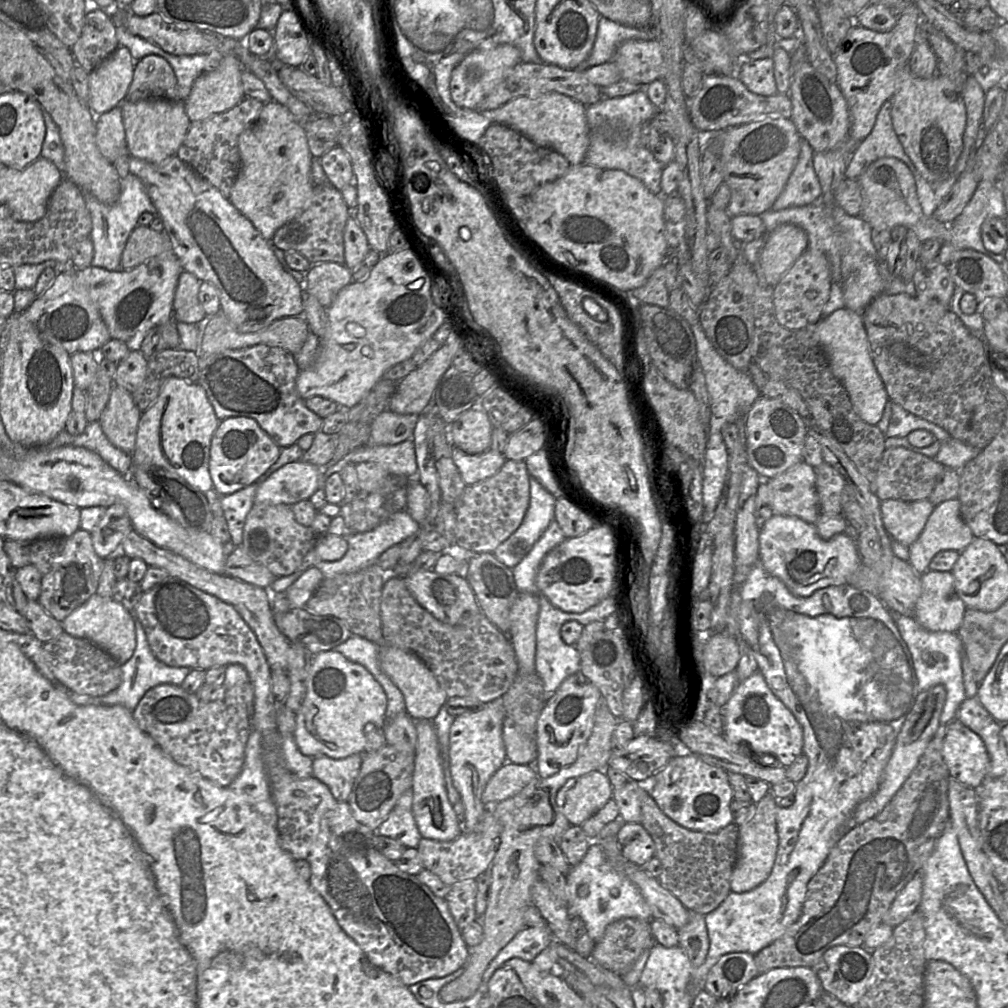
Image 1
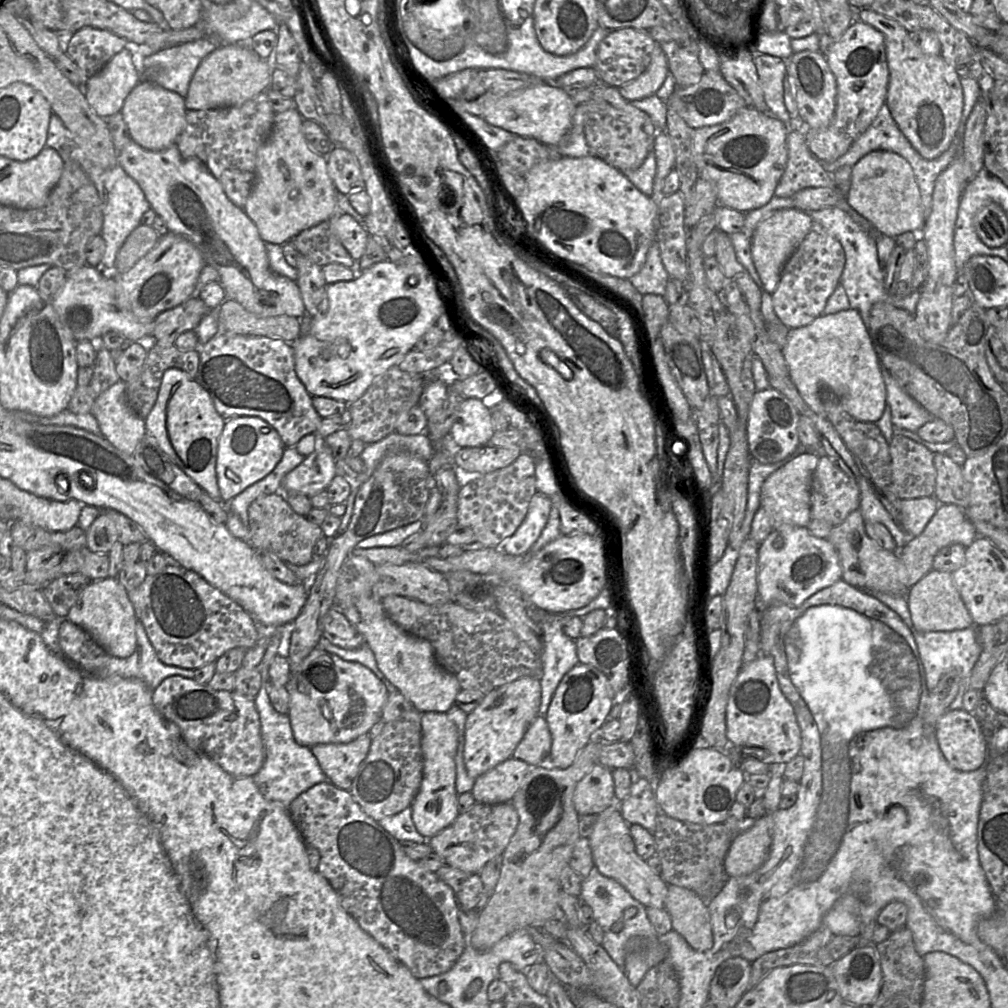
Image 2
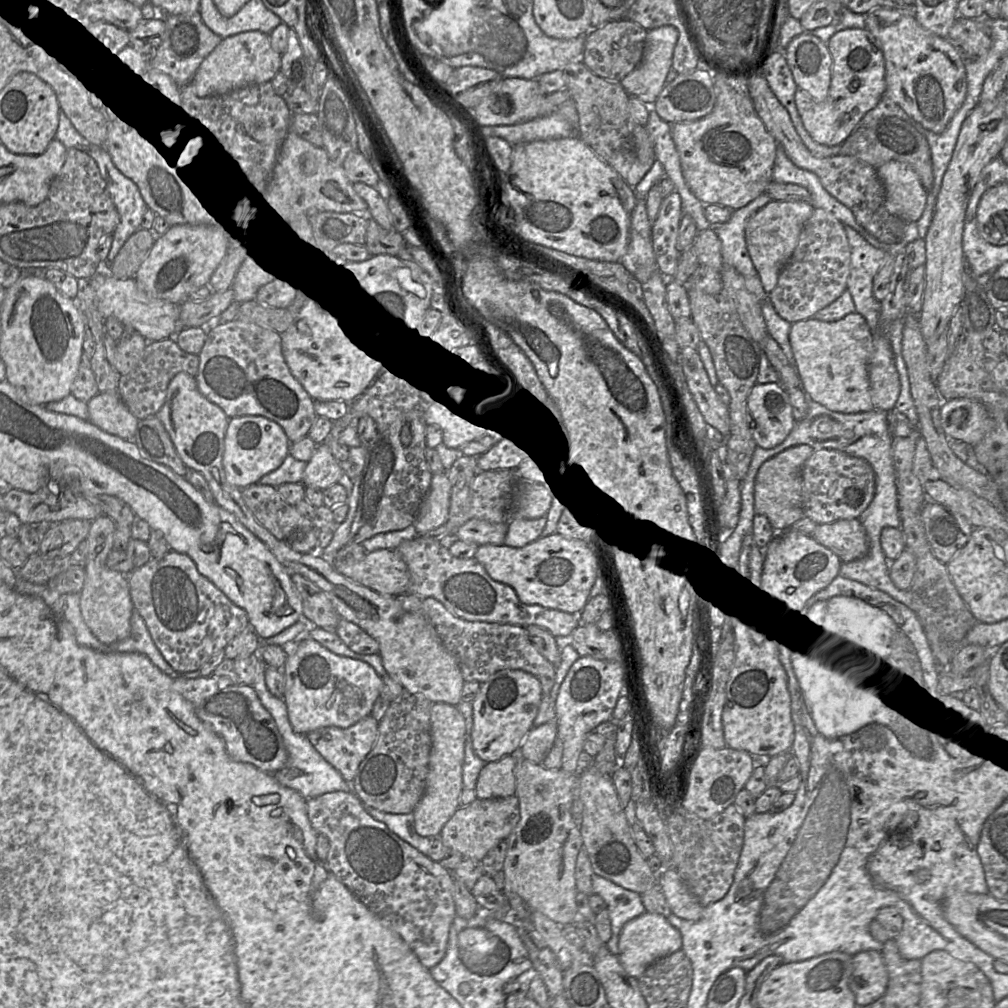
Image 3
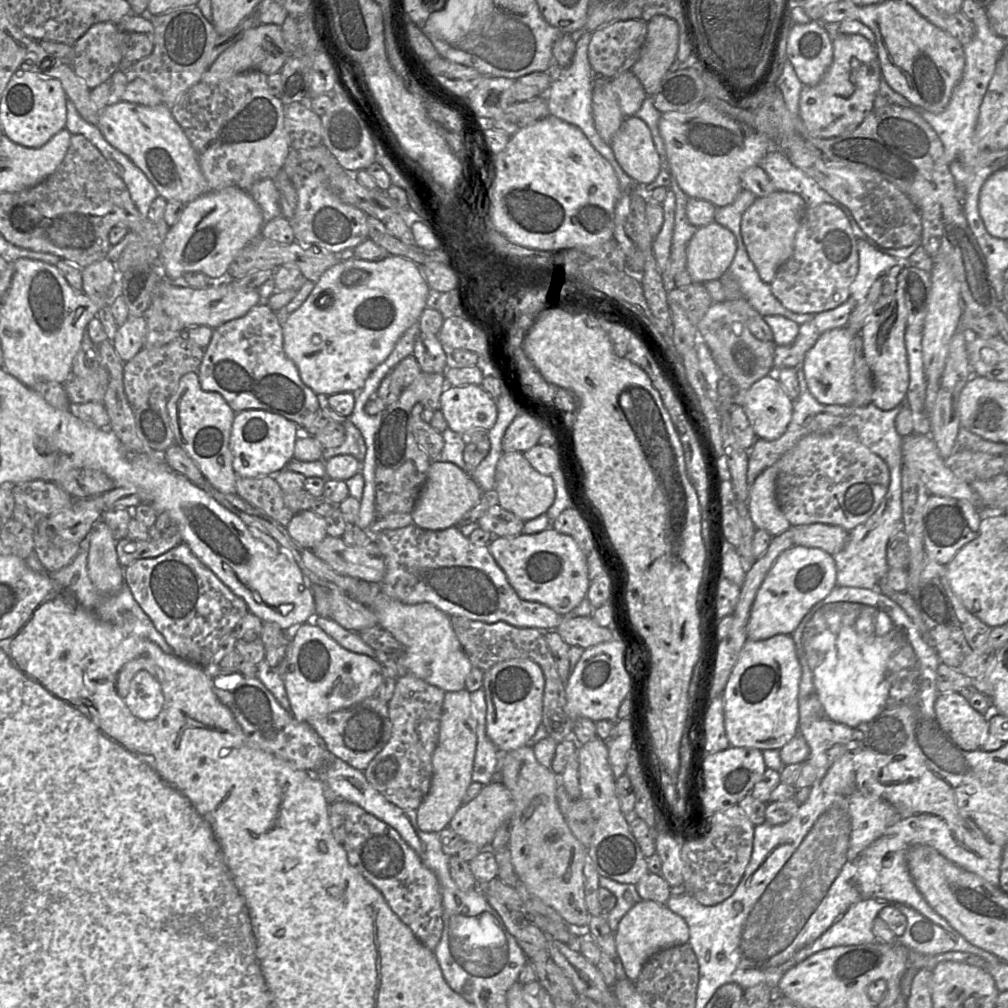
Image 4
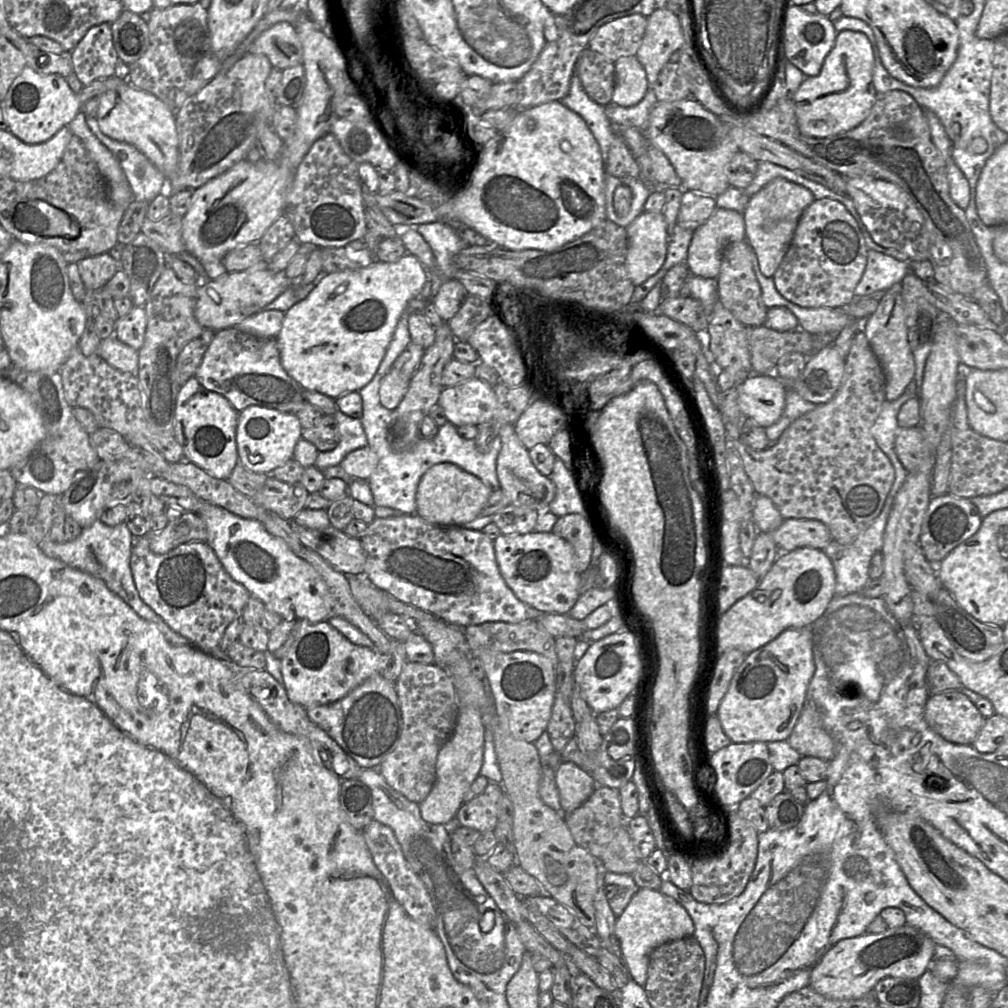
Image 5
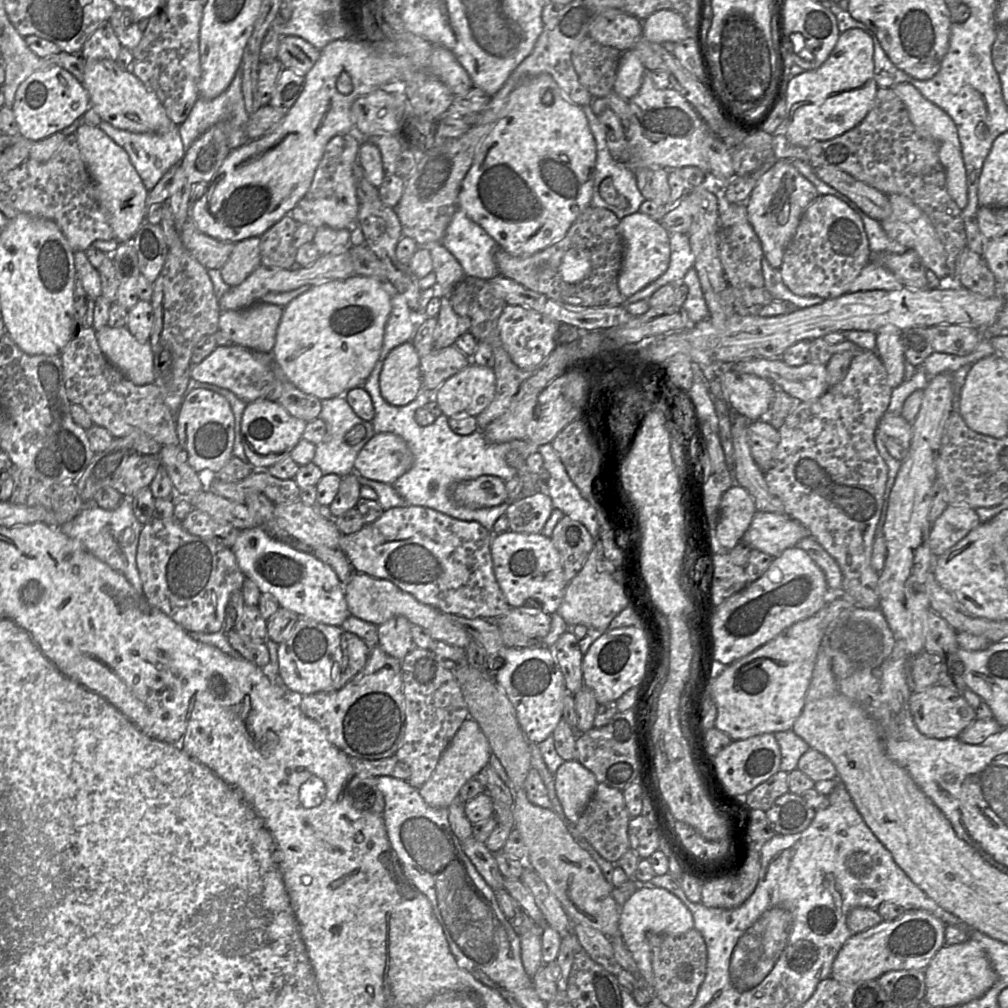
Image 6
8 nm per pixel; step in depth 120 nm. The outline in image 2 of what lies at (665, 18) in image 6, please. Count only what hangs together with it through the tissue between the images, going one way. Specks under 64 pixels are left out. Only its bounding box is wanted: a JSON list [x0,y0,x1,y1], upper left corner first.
[618,44,668,101]

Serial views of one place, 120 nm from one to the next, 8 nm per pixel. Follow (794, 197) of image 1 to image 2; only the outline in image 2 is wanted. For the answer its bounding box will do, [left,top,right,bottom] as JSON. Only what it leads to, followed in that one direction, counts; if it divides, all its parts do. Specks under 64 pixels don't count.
[775,126,836,198]

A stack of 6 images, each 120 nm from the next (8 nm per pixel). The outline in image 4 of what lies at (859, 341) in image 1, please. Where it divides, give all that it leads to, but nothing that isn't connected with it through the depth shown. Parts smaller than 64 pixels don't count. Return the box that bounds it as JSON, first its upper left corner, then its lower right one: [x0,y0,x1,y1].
[802,327,855,405]

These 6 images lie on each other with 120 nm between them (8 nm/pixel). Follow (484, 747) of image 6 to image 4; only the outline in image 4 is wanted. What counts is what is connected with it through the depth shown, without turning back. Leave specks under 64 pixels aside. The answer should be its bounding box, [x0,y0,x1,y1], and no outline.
[416,689,477,833]

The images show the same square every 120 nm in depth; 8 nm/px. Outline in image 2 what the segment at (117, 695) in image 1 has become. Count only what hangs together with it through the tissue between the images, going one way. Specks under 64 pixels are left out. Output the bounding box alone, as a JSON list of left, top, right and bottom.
[98,618,194,689]

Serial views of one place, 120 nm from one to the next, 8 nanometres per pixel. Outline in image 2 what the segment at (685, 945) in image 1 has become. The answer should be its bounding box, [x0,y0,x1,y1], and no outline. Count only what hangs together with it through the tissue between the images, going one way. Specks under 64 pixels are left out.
[664,885,713,952]

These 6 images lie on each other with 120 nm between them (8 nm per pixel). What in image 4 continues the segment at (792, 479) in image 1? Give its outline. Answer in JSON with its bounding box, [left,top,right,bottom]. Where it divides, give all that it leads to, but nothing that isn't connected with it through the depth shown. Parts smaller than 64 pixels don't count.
[748,462,791,537]

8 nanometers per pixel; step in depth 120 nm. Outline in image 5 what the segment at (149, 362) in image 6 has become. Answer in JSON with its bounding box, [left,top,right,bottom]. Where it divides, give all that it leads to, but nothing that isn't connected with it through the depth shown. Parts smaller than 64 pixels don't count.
[98,336,138,374]

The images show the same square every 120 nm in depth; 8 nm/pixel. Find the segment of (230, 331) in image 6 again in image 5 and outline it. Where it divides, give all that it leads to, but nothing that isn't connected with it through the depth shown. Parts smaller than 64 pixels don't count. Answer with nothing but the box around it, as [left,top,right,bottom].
[235,310,285,339]

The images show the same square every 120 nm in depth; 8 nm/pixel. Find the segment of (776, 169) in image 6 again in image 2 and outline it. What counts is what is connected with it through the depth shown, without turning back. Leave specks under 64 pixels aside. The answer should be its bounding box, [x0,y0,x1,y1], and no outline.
[751,208,813,294]

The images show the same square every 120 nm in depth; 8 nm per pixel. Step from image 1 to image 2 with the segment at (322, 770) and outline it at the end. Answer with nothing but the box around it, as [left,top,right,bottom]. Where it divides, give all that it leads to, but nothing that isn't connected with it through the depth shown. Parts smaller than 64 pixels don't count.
[310,734,371,790]

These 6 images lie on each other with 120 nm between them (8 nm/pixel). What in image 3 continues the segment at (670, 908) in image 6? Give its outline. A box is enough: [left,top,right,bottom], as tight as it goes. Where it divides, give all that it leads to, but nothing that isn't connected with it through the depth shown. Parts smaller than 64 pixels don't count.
[618,912,681,979]

